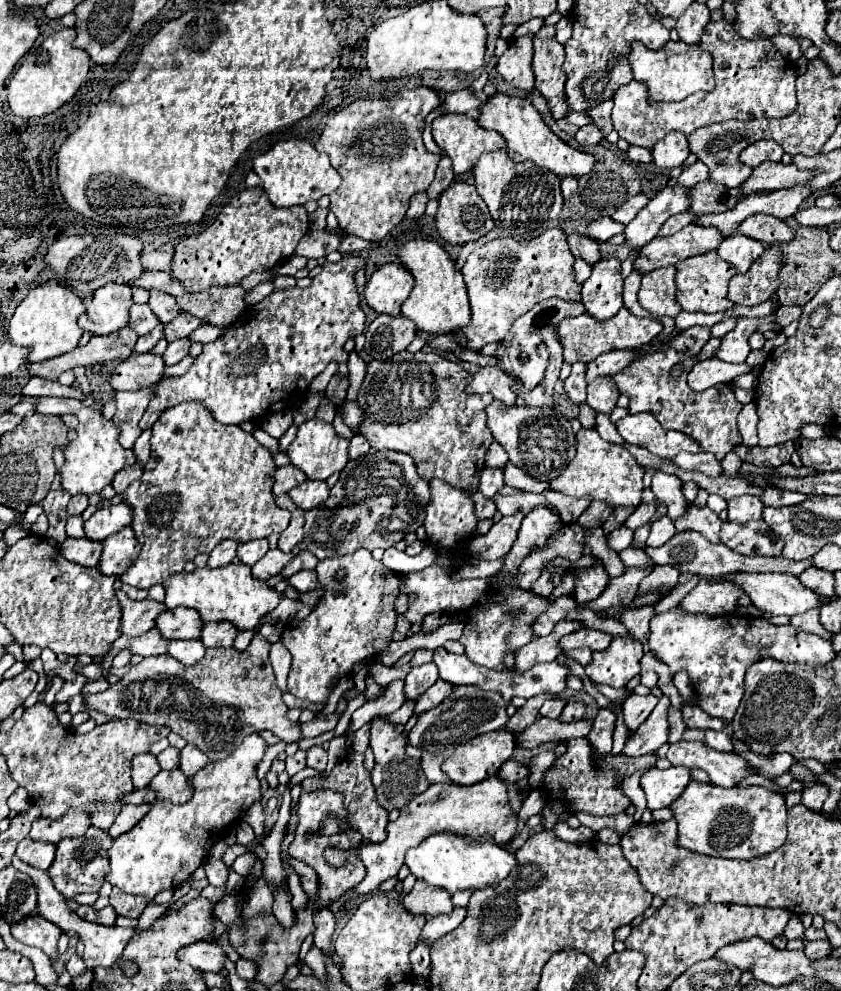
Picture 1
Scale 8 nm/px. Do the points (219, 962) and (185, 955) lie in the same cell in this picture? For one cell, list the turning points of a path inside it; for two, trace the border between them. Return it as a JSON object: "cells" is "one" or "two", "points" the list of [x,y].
{"cells":"one","points":[[202,958]]}

